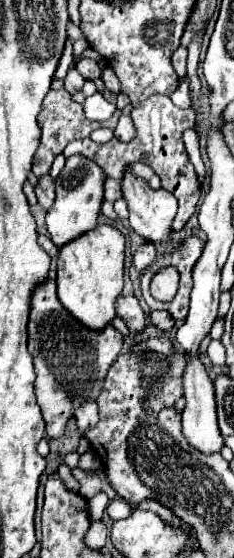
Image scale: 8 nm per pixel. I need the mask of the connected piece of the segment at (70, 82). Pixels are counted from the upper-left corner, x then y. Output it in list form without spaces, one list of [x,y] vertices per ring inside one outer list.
[[[71,67],[69,69],[69,73],[67,73],[67,77],[65,77],[65,89],[73,95],[73,93],[77,93],[77,91],[81,91],[81,87],[83,87],[83,83],[85,83],[85,79]]]

